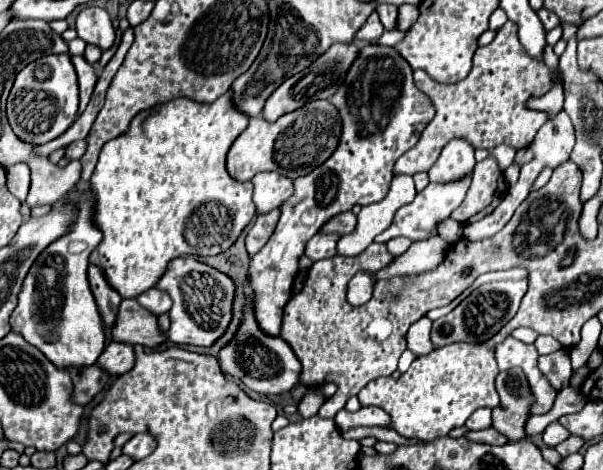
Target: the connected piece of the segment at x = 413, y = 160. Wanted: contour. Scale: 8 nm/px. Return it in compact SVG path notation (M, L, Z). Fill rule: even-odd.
M506 22L492 44L480 46L474 53L470 74L456 84L440 84L432 80L424 70L414 72L414 84L426 92L434 106L436 116L422 132L414 148L400 156L394 166L394 174L414 174L430 170L438 160L440 150L452 138L466 138L474 148L494 148L498 144L510 144L516 149L525 148L532 142L540 126L548 120L544 112L532 112L524 104L532 96L546 94L556 80L563 81L560 70L550 70L544 62L536 62L524 54L520 46L516 24Z

